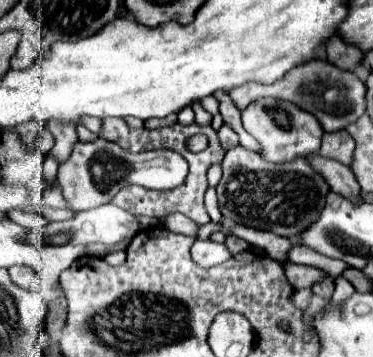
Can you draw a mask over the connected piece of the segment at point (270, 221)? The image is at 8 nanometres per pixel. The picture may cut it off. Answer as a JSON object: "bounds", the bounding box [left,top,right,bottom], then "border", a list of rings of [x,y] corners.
{"bounds":[217,146,331,238],"border":[[[235,146],[225,152],[221,166],[223,178],[217,184],[217,196],[223,218],[253,228],[271,230],[285,238],[299,236],[319,218],[331,190],[327,180],[313,170],[307,158],[287,164],[267,164],[255,152]]]}

